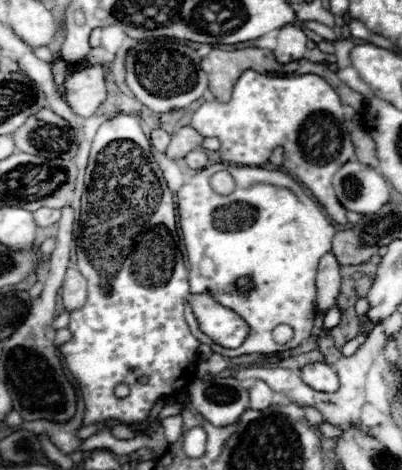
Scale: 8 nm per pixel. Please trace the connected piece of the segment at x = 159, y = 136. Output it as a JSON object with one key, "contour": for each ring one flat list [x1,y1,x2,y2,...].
{"contour":[[151,130,151,142,153,142,155,150,159,150,159,152,165,152,165,148,169,144,169,138,171,136,165,130]]}

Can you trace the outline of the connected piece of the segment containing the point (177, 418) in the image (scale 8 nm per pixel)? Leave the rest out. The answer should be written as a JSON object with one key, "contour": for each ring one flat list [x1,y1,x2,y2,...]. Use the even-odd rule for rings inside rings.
{"contour":[[175,414,175,416,169,416,169,418,163,418,163,420,161,420,161,426,163,426,163,430,165,430,167,442,175,442,175,440,181,436,183,418,181,418,181,414]]}

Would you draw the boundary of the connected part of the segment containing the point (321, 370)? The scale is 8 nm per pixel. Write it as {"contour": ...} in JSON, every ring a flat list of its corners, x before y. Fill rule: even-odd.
{"contour":[[325,362,303,366,301,378,303,378,305,384,309,384,311,388,321,390,321,392,335,392,339,388,337,372,333,370,333,366,325,364]]}

